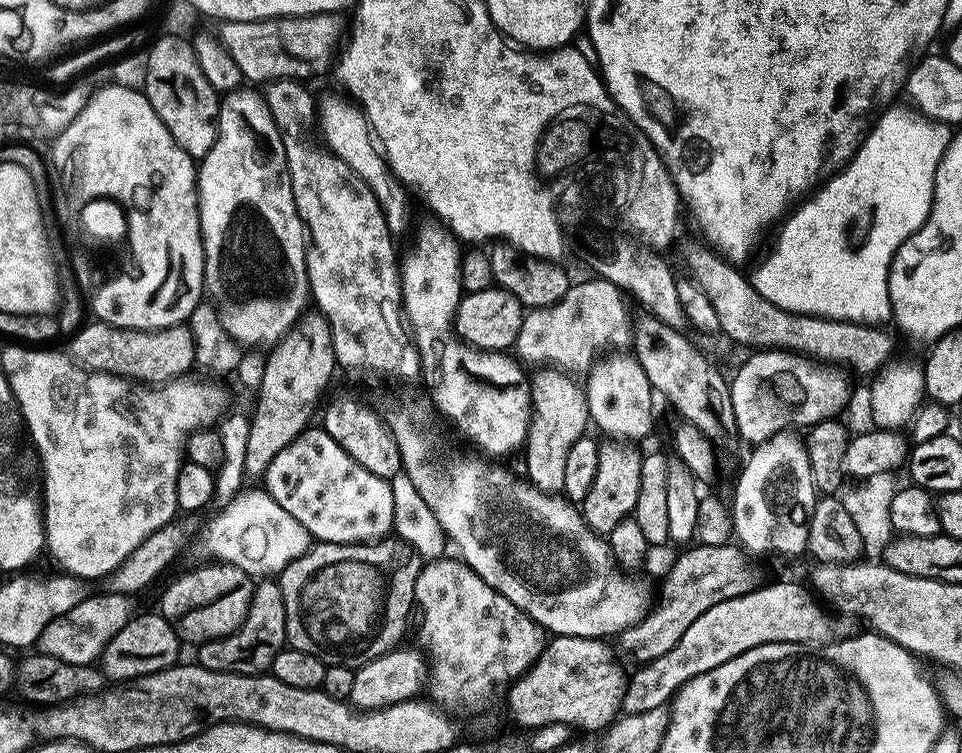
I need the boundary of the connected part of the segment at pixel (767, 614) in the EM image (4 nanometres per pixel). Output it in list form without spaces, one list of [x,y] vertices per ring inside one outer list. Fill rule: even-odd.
[[[776,582],[715,603],[686,628],[682,638],[666,654],[647,661],[642,665],[644,667],[629,675],[621,700],[621,711],[635,716],[661,708],[673,699],[685,682],[716,669],[722,662],[754,646],[779,646],[809,638],[819,641],[827,639],[830,634],[828,622],[819,606],[822,607],[811,589],[796,582]]]

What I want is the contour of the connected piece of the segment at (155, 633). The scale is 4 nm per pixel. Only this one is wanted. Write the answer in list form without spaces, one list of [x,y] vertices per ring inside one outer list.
[[[159,611],[144,612],[141,616],[139,613],[133,615],[132,620],[126,622],[126,626],[118,630],[118,634],[114,634],[114,638],[110,638],[102,657],[102,671],[109,681],[138,682],[143,676],[152,676],[155,672],[166,670],[177,663],[181,659],[180,647],[182,647],[182,641],[177,636],[174,625],[166,617],[160,615]]]

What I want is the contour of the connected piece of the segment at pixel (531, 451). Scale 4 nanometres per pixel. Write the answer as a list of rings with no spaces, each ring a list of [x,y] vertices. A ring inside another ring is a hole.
[[[545,369],[530,380],[532,390],[532,420],[528,423],[528,438],[522,449],[522,457],[529,467],[528,483],[539,492],[560,494],[566,482],[566,454],[570,446],[585,435],[589,427],[588,397],[583,387],[578,388],[567,373]]]

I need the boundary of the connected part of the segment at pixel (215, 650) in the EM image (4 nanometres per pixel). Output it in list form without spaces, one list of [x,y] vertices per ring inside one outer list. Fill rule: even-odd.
[[[264,578],[252,589],[252,601],[248,613],[236,631],[217,640],[208,640],[195,649],[195,659],[206,670],[233,672],[243,676],[258,676],[271,669],[272,662],[288,638],[286,630],[286,606],[279,583]]]

